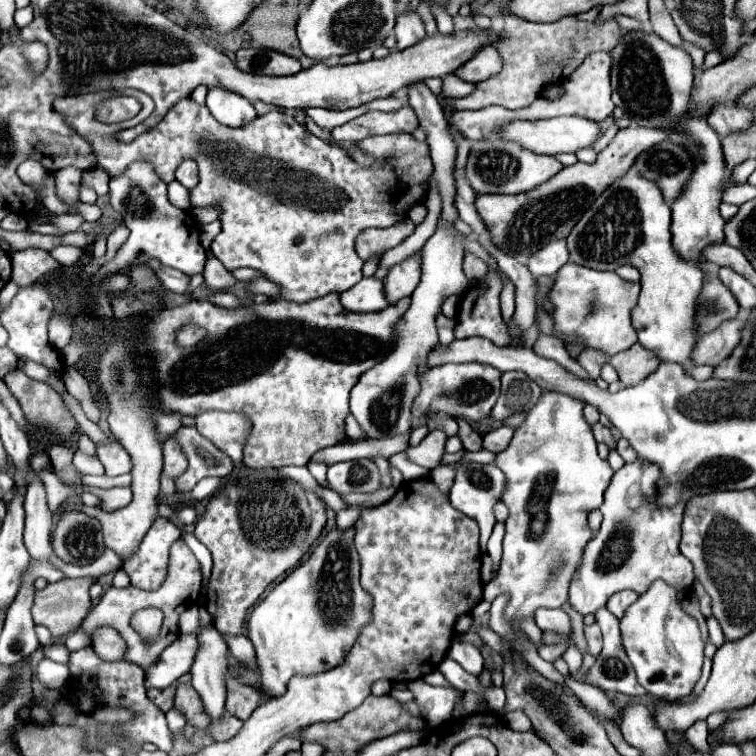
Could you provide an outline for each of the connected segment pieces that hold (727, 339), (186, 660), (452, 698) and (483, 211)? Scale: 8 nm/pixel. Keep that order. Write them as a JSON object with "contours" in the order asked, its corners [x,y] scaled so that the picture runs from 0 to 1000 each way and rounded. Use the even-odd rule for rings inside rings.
{"contours":[[[[968,422],[958,427],[958,433],[950,433],[942,438],[942,443],[931,443],[921,451],[913,475],[921,483],[939,483],[947,485],[955,480],[974,454],[979,454],[979,435],[984,433],[984,422]]],[[[257,837],[238,840],[228,853],[222,853],[214,861],[212,874],[206,874],[201,882],[196,882],[193,906],[217,911],[217,909],[233,903],[233,898],[238,893],[251,888],[262,856],[265,856],[265,851]]],[[[553,898],[550,903],[540,903],[540,911],[548,917],[548,925],[556,933],[558,946],[561,951],[566,951],[569,962],[579,962],[593,954],[603,927],[608,925],[608,911],[566,906],[558,898]]],[[[854,168],[820,171],[810,189],[799,200],[794,200],[788,216],[775,218],[765,213],[757,221],[746,221],[725,242],[717,242],[696,255],[630,258],[630,279],[640,290],[651,319],[661,332],[680,340],[701,340],[714,332],[714,327],[735,316],[749,316],[754,303],[765,295],[767,284],[772,284],[780,269],[786,269],[815,237],[820,237],[833,224],[841,205],[873,187],[878,187],[876,173],[862,173]]]]}

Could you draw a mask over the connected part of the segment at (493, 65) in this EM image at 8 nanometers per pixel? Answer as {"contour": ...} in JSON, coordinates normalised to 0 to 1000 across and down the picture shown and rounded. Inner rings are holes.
{"contour":[[[640,60],[635,67],[630,67],[624,73],[624,78],[619,78],[611,89],[606,89],[601,94],[601,99],[619,110],[635,110],[635,107],[646,104],[648,99],[659,97],[661,89],[664,89],[664,83],[661,83],[661,73],[659,73],[656,62]]]}

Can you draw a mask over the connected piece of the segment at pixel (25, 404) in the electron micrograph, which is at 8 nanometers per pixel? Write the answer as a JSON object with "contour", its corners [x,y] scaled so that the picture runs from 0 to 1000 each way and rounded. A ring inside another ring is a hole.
{"contour":[[[13,491],[5,504],[42,562],[61,565],[63,570],[71,570],[82,578],[90,578],[101,570],[103,560],[66,509],[42,504],[29,491]]]}

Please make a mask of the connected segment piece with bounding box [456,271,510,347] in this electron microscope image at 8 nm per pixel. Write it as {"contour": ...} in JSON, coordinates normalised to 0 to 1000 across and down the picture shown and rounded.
{"contour":[[[648,358],[640,374],[624,380],[630,382],[630,393],[619,390],[608,401],[603,448],[640,446],[661,459],[675,454],[672,433],[661,417],[661,380],[664,374],[656,358]]]}

